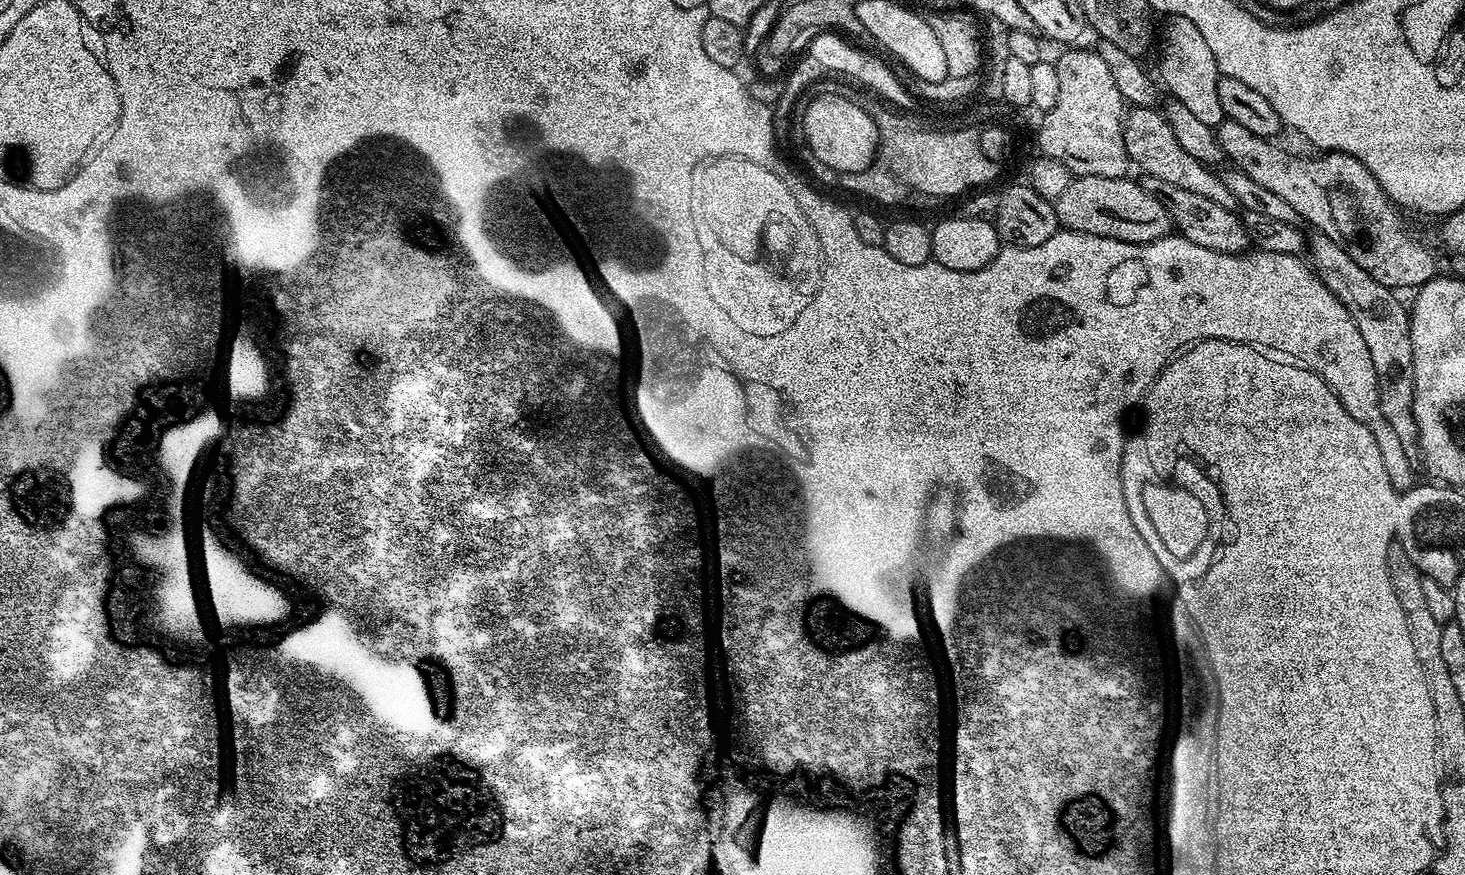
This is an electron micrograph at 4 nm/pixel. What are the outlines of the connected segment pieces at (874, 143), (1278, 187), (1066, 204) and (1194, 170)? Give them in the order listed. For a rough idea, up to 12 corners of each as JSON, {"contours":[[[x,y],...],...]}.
{"contours":[[[844,94],[806,107],[805,145],[841,174],[866,170],[879,130]],[[1227,118],[1231,167],[1279,194],[1375,281],[1438,275],[1350,154],[1295,156]],[[1078,176],[1054,202],[1060,228],[1147,246],[1173,231],[1128,176]],[[1129,107],[1124,141],[1144,176],[1230,209],[1234,194],[1182,148],[1163,111]]]}

